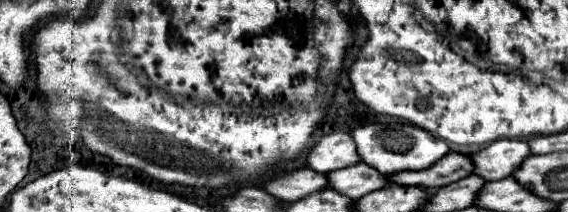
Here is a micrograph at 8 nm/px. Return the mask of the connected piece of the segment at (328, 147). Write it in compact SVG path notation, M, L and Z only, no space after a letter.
M342 131L324 135L306 155L306 165L316 173L330 173L336 169L344 169L358 161L360 159L354 151L354 141L350 141L348 133Z

